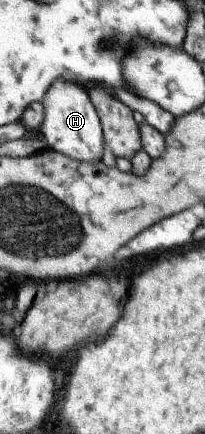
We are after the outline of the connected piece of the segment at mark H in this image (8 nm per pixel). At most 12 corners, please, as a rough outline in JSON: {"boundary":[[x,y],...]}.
{"boundary":[[58,79],[43,103],[49,149],[103,161],[101,115],[84,85]]}

